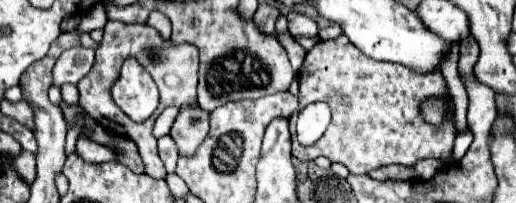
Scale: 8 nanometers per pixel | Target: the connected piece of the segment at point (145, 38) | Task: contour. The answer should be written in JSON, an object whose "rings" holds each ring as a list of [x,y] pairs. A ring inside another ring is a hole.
{"rings":[[[108,21],[106,23],[104,39],[102,39],[100,47],[96,49],[94,67],[78,83],[82,109],[92,119],[96,119],[106,131],[130,137],[138,145],[138,151],[140,151],[142,161],[146,165],[146,173],[156,177],[156,179],[164,179],[166,177],[166,169],[164,169],[164,165],[162,165],[162,161],[158,157],[156,139],[152,137],[154,117],[158,117],[170,105],[174,105],[174,107],[194,105],[196,103],[196,87],[198,87],[198,49],[192,47],[192,43],[172,43],[172,39],[164,39],[148,23],[126,25],[126,23],[118,23],[118,21]],[[126,57],[138,59],[138,63],[154,77],[154,81],[158,85],[158,91],[160,91],[160,105],[158,105],[158,109],[154,111],[154,115],[150,119],[146,119],[146,121],[142,121],[138,125],[134,125],[134,121],[124,111],[118,111],[118,105],[114,103],[114,99],[110,95],[110,87],[118,81],[118,73],[120,73],[120,67],[126,61]]]}

